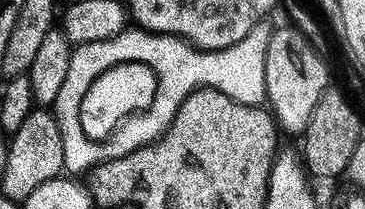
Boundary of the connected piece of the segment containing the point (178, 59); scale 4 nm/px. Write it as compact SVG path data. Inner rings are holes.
M261 23L254 26L251 31L238 43L234 43L225 49L203 50L189 45L187 41L179 37L168 37L164 33L150 33L147 29L139 27L125 28L124 32L114 35L110 39L102 39L98 43L86 43L77 45L72 50L70 67L66 71L66 79L62 83L62 91L58 91L58 99L54 106L56 122L62 135L62 151L64 152L64 169L69 174L87 174L97 165L103 165L106 157L99 148L92 149L88 153L90 138L82 135L80 131L80 117L76 117L76 107L80 103L82 93L88 95L94 85L100 81L96 77L98 71L108 67L110 63L122 61L122 59L142 59L150 69L160 73L160 91L165 102L175 107L187 99L194 89L217 89L234 99L238 103L263 106L266 98L266 47L270 43L270 35L273 26Z

